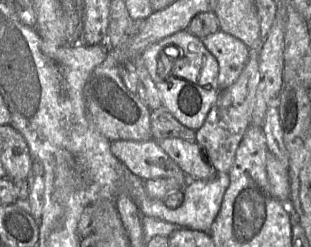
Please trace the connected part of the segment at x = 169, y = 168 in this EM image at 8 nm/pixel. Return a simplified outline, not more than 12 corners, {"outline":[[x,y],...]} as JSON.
{"outline":[[153,138],[112,141],[110,150],[143,181],[168,177],[187,184]]}

